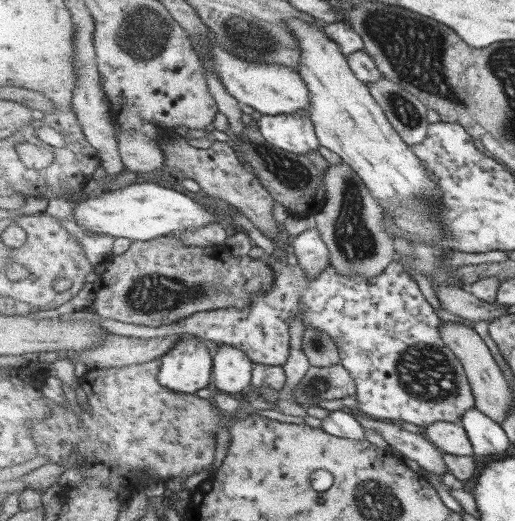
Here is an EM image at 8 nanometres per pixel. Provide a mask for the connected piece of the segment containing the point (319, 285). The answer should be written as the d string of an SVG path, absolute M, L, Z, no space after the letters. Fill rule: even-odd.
M277 258L276 260L271 260L270 264L274 271L274 282L268 288L263 289L262 292L255 294L250 301L250 306L247 306L246 308L244 307L243 309L227 308L216 309L210 312L199 312L193 317L188 317L186 320L161 327L140 326L118 322L114 319L102 319L100 315L90 309L70 313L65 316L63 320L66 327L69 326L69 322L87 322L87 324L101 326L101 328L107 330L108 333L127 337L143 337L145 339L151 339L155 337L167 337L168 335L179 335L180 333L199 336L200 338L207 339L208 341L216 341L217 343L225 343L234 345L235 347L240 347L255 362L255 364L282 366L285 365L285 363L287 363L287 359L289 359L289 347L291 347L291 333L289 333L289 331L291 331L291 323L297 319L297 315L299 315L299 313L304 313L302 315L302 324L305 328L316 327L316 329L320 329L320 331L328 333L328 335L335 340L337 347L340 349L340 356L342 359L341 364L343 364L343 367L346 367L351 372L351 375L354 377L357 384L356 394L360 399L357 409L366 416L371 416L384 421L408 422L420 427L421 430L425 430L433 425L433 423L437 423L437 421L449 421L449 423L461 424L463 415L465 415L469 409L476 407L476 397L474 396L474 390L472 389L468 373L466 372L462 361L459 361L459 358L451 351L451 349L449 349L449 347L447 347L446 342L443 341L442 333L440 333L440 327L442 326L443 320L441 320L439 315L435 313L433 310L434 306L424 296L418 281L411 275L411 273L407 273L407 271L405 271L404 265L399 262L397 258L386 267L386 270L383 271L381 275L372 278L362 276L361 274L350 276L347 274L340 274L338 269L331 263L325 268L325 271L317 275L316 278L310 278L308 273L304 270L305 266L299 262L294 265L289 265L283 259Z

